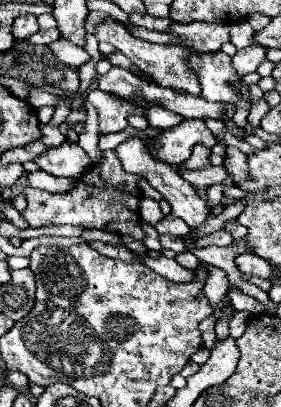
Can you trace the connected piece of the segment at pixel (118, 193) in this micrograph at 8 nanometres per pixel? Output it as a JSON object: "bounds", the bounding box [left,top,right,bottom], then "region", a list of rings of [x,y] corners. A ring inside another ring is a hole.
{"bounds":[21,151,143,241],"region":[[[105,151],[101,163],[93,165],[87,173],[77,179],[77,185],[69,193],[47,193],[41,189],[27,187],[23,195],[27,197],[27,209],[21,217],[29,223],[29,227],[43,225],[77,225],[85,229],[105,229],[117,235],[133,235],[137,241],[143,239],[143,231],[139,227],[139,201],[141,191],[137,187],[139,177],[125,173],[117,159],[115,151]]]}

